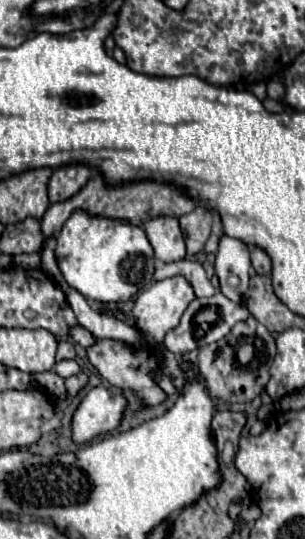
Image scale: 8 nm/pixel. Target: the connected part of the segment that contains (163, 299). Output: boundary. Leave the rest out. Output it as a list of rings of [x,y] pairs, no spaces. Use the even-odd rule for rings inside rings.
[[[184,277],[156,281],[142,291],[132,307],[136,327],[156,341],[164,341],[166,333],[180,323],[182,313],[194,301],[194,291]]]

